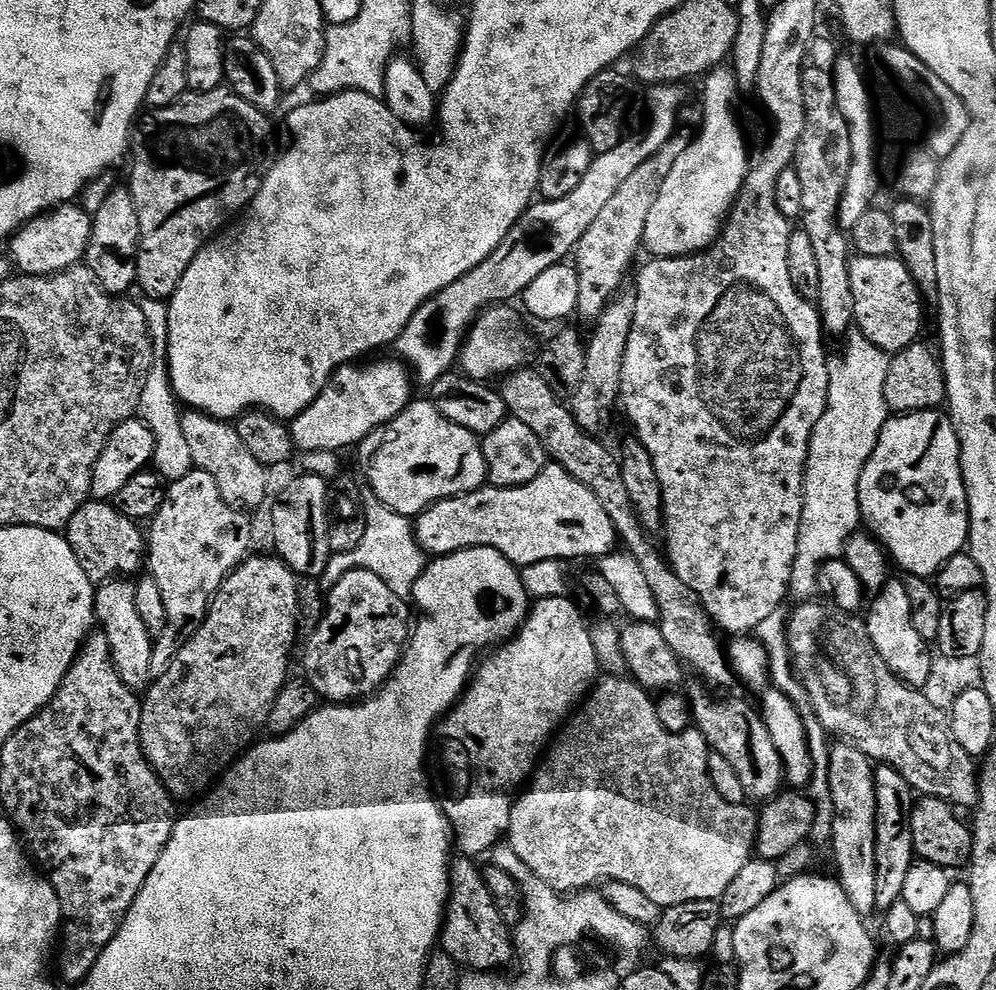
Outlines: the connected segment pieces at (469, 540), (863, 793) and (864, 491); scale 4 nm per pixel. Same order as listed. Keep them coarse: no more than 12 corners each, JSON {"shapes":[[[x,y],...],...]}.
{"shapes":[[[561,464],[415,517],[432,558],[493,548],[521,569],[617,547]],[[854,744],[829,754],[830,851],[844,897],[876,912],[876,774]],[[943,411],[896,414],[860,514],[895,567],[935,577],[968,544]]]}

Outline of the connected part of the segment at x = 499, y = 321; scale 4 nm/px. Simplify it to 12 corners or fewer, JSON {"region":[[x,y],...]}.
{"region":[[507,303],[476,316],[458,368],[492,382],[533,363],[525,317]]}

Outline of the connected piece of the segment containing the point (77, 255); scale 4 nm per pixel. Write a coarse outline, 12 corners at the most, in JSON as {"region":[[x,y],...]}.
{"region":[[57,204],[16,229],[10,259],[52,276],[85,259],[92,216]]}

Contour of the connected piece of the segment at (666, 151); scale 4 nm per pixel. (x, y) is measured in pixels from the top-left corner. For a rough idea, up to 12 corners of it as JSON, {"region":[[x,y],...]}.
{"region":[[689,139],[635,168],[578,242],[576,312],[599,319]]}

